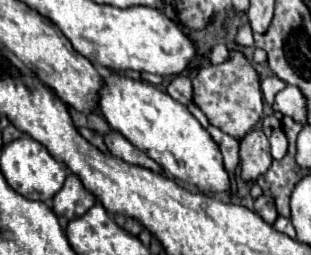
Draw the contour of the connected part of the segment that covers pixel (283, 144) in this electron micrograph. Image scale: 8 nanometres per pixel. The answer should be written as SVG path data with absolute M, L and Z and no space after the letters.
M280 126L274 128L272 136L270 136L270 146L272 146L272 158L274 160L282 160L286 156L288 150L288 140L284 136L284 130Z

